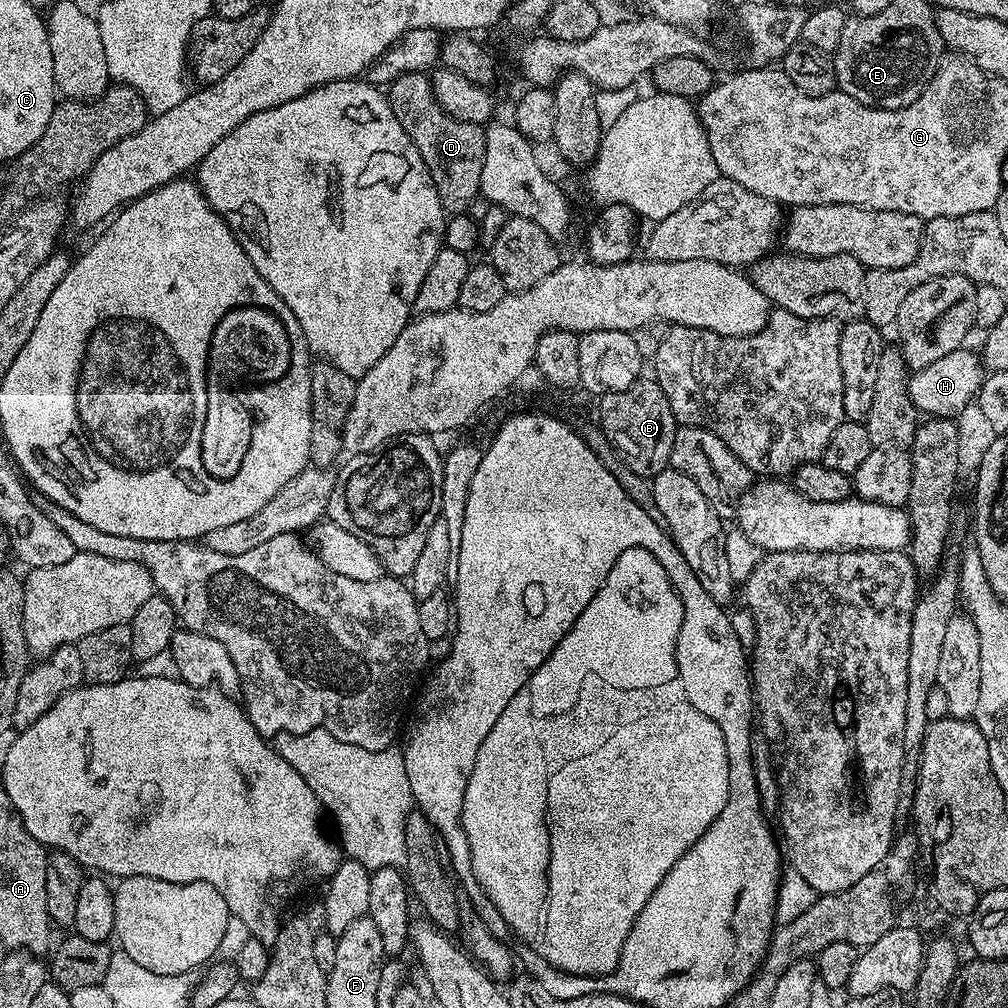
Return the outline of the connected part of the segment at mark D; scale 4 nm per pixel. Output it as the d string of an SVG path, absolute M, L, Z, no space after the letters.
M425 73L402 74L387 85L386 95L394 110L394 118L398 118L402 130L406 130L406 134L414 142L418 154L422 154L422 162L426 162L426 170L430 170L430 178L438 190L438 198L442 202L445 213L467 213L472 203L480 196L482 162L486 154L484 128L478 124L462 122L458 118L446 114L446 110L442 110L442 106L438 106L432 93L432 81Z

